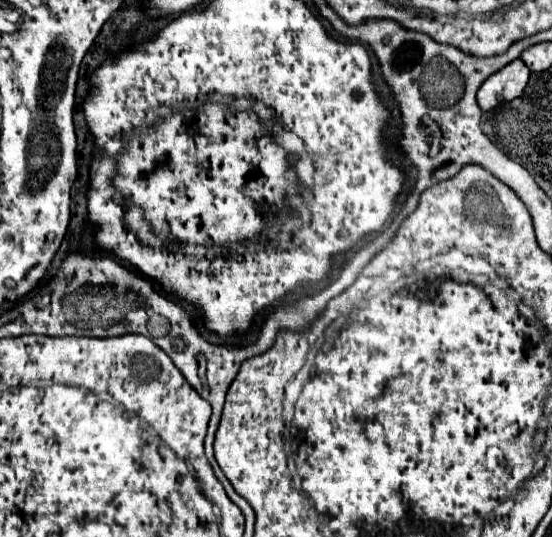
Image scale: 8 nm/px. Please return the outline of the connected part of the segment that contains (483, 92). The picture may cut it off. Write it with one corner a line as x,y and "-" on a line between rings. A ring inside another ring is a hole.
521,59
511,61
507,67
491,75
477,91
477,103
481,111
491,111
499,103
513,101
521,97
527,81
529,81
531,71
527,71
527,65
521,63

